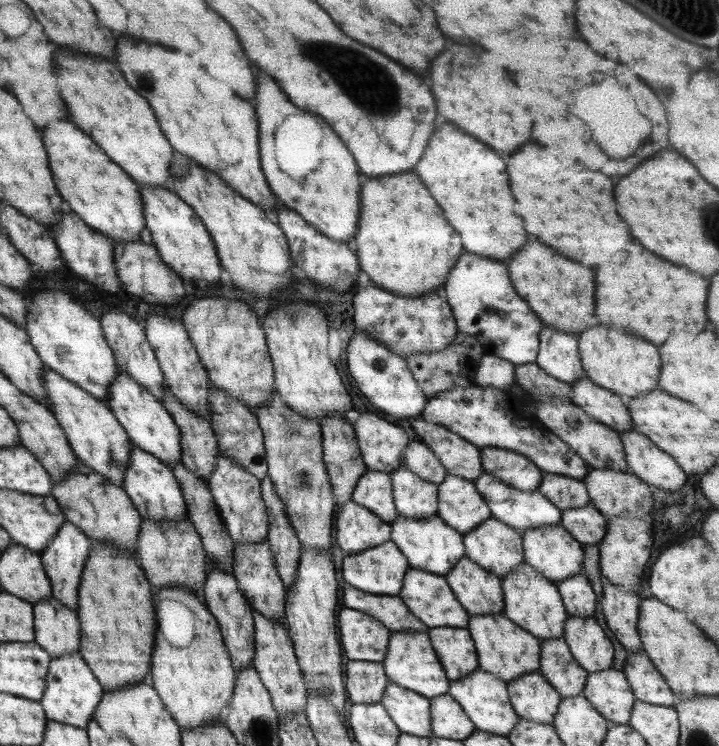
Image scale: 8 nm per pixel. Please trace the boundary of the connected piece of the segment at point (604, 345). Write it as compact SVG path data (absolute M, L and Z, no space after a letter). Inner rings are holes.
M591 326L579 336L579 356L585 377L601 388L609 389L624 400L645 396L657 388L659 352L653 344L619 334L605 326Z

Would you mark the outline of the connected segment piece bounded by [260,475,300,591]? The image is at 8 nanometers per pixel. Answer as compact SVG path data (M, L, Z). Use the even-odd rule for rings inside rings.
M267 475L261 478L260 494L267 510L267 545L273 554L277 576L287 591L297 576L300 545Z

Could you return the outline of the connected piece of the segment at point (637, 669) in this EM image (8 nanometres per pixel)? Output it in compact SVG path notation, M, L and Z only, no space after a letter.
M642 651L627 654L622 673L636 700L657 706L673 707L676 697L651 666L649 657Z

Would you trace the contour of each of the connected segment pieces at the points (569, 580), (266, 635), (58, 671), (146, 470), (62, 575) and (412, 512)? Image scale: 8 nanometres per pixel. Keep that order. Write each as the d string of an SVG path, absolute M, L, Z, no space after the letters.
M583 572L565 577L565 580L557 583L556 587L568 617L581 619L593 617L598 600L589 579Z
M251 610L253 616L254 657L252 660L253 670L257 673L261 684L269 693L278 718L293 716L294 712L303 712L306 703L306 683L303 680L296 656L288 635L286 625L279 621L271 621Z
M77 652L50 659L45 677L45 688L39 704L46 720L68 724L75 728L86 728L104 693L99 681L93 676Z
M136 446L130 448L128 456L130 464L121 478L122 490L139 513L139 517L145 521L161 523L161 521L179 521L186 517L185 502L181 498L181 488L173 476L170 468L161 464L154 456L148 452L139 450Z
M67 520L57 529L57 533L39 552L39 560L43 570L50 580L51 596L72 611L78 609L78 588L81 575L89 555L90 540L73 524Z
M399 468L389 474L396 512L407 519L436 516L438 488L412 472Z

